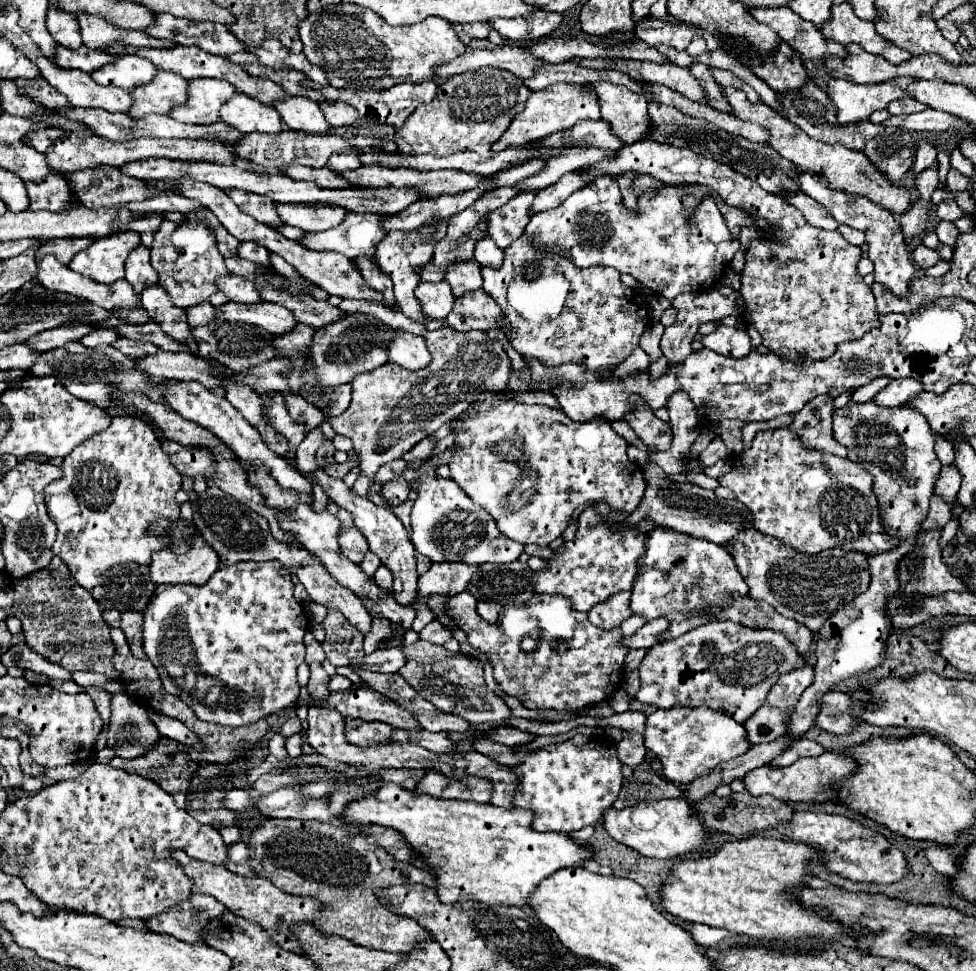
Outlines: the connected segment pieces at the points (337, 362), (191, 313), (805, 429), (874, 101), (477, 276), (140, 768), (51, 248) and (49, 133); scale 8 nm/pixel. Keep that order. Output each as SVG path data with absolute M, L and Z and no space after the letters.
M349 313L335 323L319 329L311 345L311 361L315 365L315 375L321 383L339 385L351 383L357 375L369 373L385 363L389 363L387 343L393 337L393 329L369 313Z
M207 301L187 309L187 321L189 321L191 327L213 323L213 319L215 319L215 307L211 303L207 303Z
M815 397L813 401L809 401L809 405L805 405L805 409L801 409L801 413L795 413L795 421L789 427L809 447L847 457L845 447L839 445L833 437L831 413L833 413L833 399L831 397Z
M897 77L885 83L859 85L845 79L829 79L827 95L837 109L837 123L847 125L869 119L873 111L885 109L887 103L905 97L905 85L909 85L909 81L909 77Z
M475 259L455 261L445 271L445 281L451 285L455 297L461 297L461 293L467 291L481 289L481 265Z
M161 737L161 745L157 745L153 753L147 753L137 761L111 759L111 765L115 769L121 767L127 773L137 773L149 781L155 781L175 799L175 805L183 809L187 803L191 777L197 771L197 763L187 763L185 757L181 757L181 753L177 755L179 747L181 743Z
M63 237L63 239L49 239L47 243L43 243L37 249L37 259L43 255L55 255L59 261L63 261L65 265L87 245L91 245L93 239L91 237Z
M31 129L23 135L23 141L33 149L37 149L39 153L45 153L45 149L53 145L55 135L61 135L61 129Z

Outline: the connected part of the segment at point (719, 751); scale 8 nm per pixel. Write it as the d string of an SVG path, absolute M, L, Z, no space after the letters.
M675 705L671 709L657 709L647 715L645 723L645 747L657 755L663 763L663 775L673 783L689 785L703 771L715 769L719 763L739 757L749 749L749 741L745 741L745 729L741 723L733 721L729 715L713 711L709 707L681 707Z

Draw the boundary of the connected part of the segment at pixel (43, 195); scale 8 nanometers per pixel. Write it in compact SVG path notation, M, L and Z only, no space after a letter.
M49 173L43 181L39 183L25 183L27 185L27 193L29 193L29 209L33 211L41 211L41 209L49 209L49 211L61 211L61 209L71 209L71 195L69 195L69 187L67 181L61 173Z

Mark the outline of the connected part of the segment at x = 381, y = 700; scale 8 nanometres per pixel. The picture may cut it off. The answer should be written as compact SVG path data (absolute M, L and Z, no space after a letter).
M369 687L359 689L347 689L329 693L325 701L315 703L311 697L307 697L307 707L329 707L337 709L345 719L363 719L363 721L381 721L395 729L403 731L419 731L419 723L411 717L409 711L401 709L397 703L389 701L387 697L381 697L381 693L371 691Z

